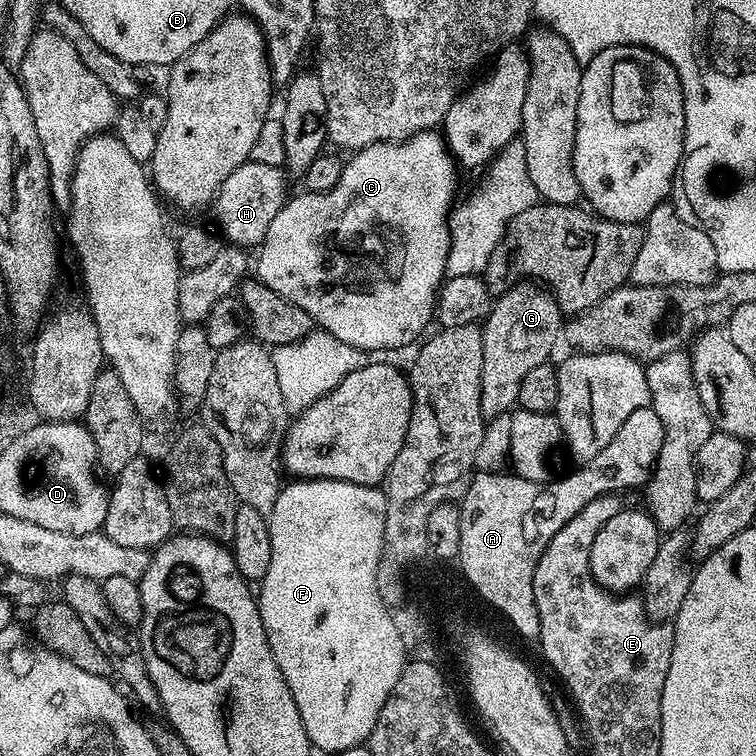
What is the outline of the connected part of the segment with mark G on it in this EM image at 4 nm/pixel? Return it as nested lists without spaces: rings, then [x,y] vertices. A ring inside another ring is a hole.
[[[521,282],[493,299],[482,331],[480,413],[491,418],[511,413],[522,378],[526,378],[527,372],[534,370],[534,366],[549,363],[548,355],[556,344],[556,336],[558,340],[562,332],[560,305],[556,297],[539,283]]]

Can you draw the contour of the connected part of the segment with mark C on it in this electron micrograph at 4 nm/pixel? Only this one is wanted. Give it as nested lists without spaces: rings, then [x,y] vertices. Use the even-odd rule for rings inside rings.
[[[429,130],[414,134],[409,140],[397,140],[396,143],[382,142],[371,144],[365,148],[353,151],[352,157],[347,157],[342,178],[338,178],[338,186],[334,190],[325,192],[305,191],[304,196],[293,195],[285,199],[282,210],[274,214],[274,222],[270,222],[270,230],[266,230],[266,238],[258,246],[260,257],[254,260],[254,276],[274,290],[286,302],[298,306],[306,314],[310,314],[313,325],[319,326],[323,331],[328,332],[336,339],[340,339],[350,346],[358,347],[361,351],[375,354],[384,352],[387,348],[400,348],[411,340],[419,341],[425,335],[424,327],[433,323],[436,311],[436,298],[440,291],[441,284],[446,279],[446,258],[450,250],[450,213],[453,211],[452,199],[456,196],[456,172],[458,165],[448,151],[443,135],[439,131]]]

